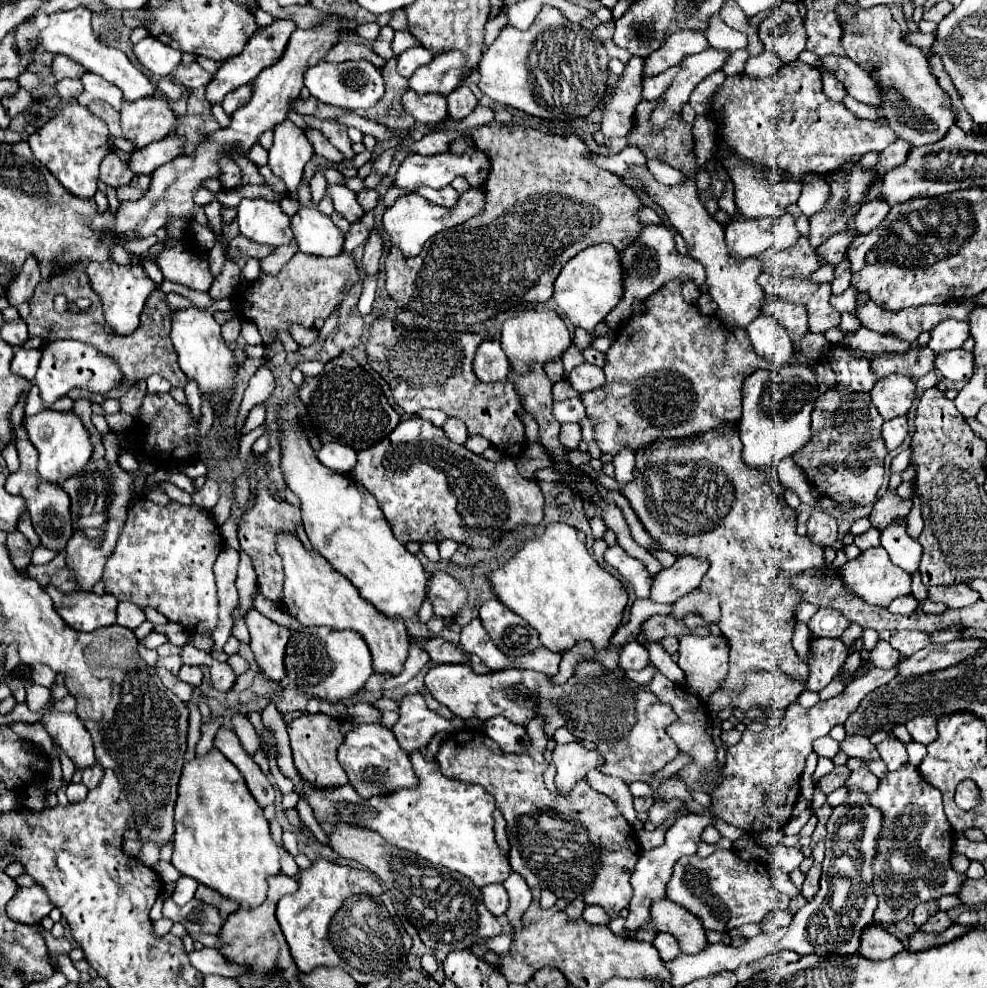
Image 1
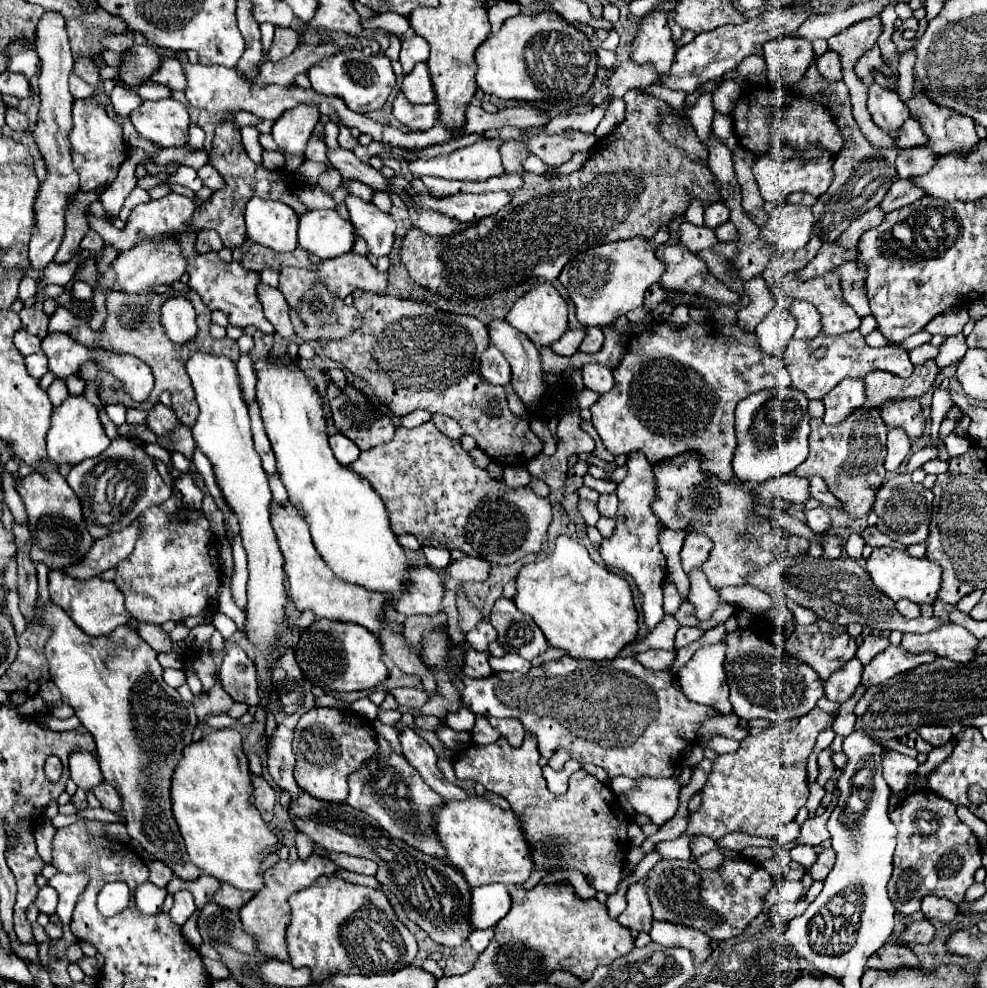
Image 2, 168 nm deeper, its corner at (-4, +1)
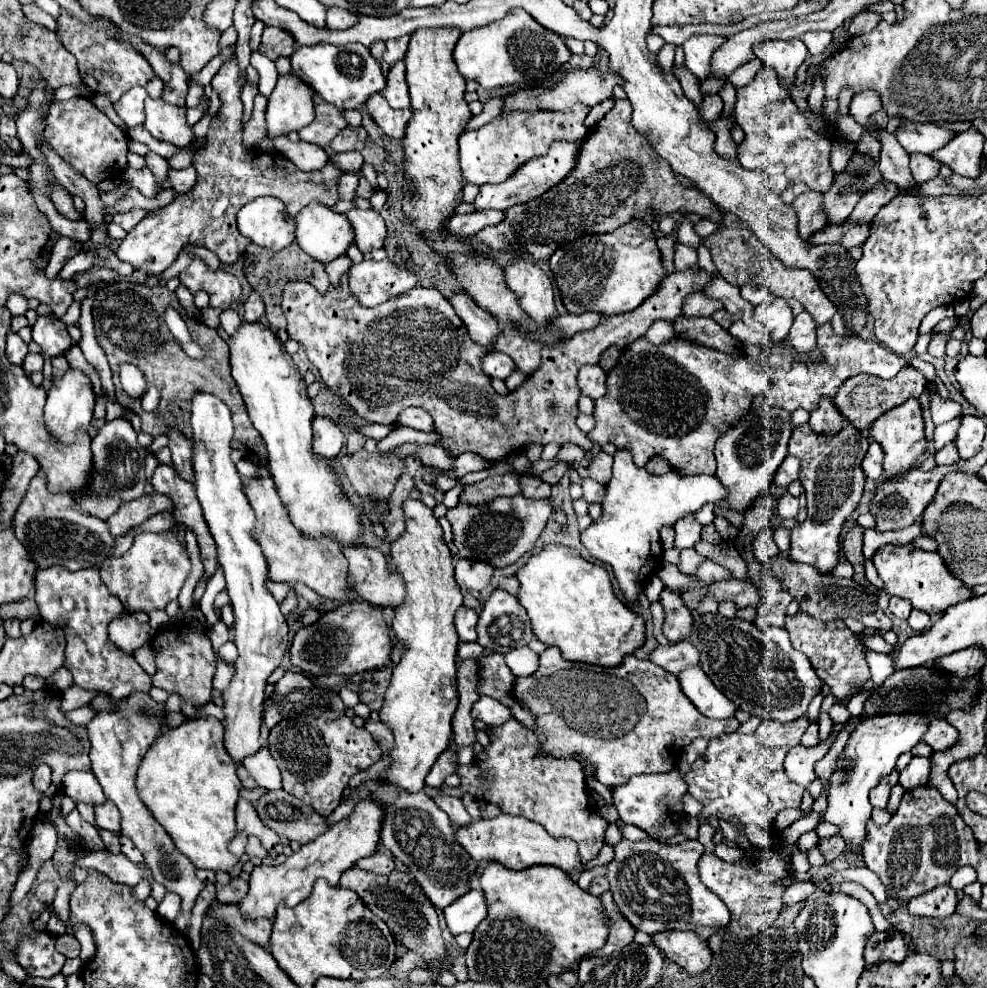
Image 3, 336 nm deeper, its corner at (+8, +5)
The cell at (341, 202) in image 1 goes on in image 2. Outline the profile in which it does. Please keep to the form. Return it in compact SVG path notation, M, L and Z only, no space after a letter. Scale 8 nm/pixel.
M348 194L346 206L350 212L350 222L356 232L366 240L370 254L388 256L394 242L394 220L390 214L380 212L372 202L364 202L358 196Z

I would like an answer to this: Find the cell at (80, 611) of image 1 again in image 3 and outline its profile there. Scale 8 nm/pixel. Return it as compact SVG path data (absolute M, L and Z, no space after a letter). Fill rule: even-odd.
M46 568L36 576L36 604L40 616L56 626L64 628L66 634L66 662L64 666L72 672L74 684L84 690L108 692L114 700L124 700L134 692L150 692L152 678L140 668L134 656L120 652L108 640L108 624L124 614L120 600L108 592L100 580L98 568L86 568L84 572L68 572L64 568ZM62 596L70 596L74 608L64 612Z

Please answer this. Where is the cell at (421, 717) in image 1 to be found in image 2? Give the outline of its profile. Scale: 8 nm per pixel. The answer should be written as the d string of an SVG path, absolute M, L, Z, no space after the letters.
M404 726L400 730L400 742L402 742L402 752L408 758L408 762L420 772L424 782L434 788L434 792L438 792L446 800L452 800L452 798L464 800L466 798L466 792L462 788L450 784L444 778L444 774L436 766L434 748L422 736L418 736L412 726Z

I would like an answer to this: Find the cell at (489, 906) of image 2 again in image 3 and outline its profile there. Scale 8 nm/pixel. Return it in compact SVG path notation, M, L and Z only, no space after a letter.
M478 888L470 890L468 894L460 896L460 900L444 908L448 930L454 936L462 932L474 932L480 920L484 920L484 916L486 916L486 902L484 902L484 894Z

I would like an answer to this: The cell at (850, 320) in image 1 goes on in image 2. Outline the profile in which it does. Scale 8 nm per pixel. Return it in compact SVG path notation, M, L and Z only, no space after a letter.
M858 330L846 332L842 336L830 336L828 334L818 334L816 340L792 340L784 352L784 364L786 370L792 376L794 388L800 388L806 392L806 396L812 398L822 398L824 394L830 392L840 380L844 378L864 378L870 370L888 370L892 374L898 374L902 378L908 378L914 370L908 352L900 346L884 346L884 348L872 348L866 344L864 336Z

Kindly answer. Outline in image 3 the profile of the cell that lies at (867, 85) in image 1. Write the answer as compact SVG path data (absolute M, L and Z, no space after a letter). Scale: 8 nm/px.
M876 130L882 140L882 152L880 152L880 174L886 182L896 184L902 190L914 190L918 184L914 182L910 168L908 168L908 152L904 152L904 148L900 148L898 140L884 132L884 130Z

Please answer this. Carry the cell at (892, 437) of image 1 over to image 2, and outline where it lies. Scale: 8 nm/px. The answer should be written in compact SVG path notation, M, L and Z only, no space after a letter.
M890 428L888 430L886 448L888 448L888 456L884 460L884 466L886 466L886 470L896 470L910 452L910 440L904 434L904 428Z

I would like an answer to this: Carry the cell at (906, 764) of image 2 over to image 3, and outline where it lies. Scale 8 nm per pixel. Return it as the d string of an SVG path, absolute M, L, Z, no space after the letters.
M894 770L892 776L886 776L886 780L880 782L880 784L872 790L870 804L872 804L874 808L886 808L888 798L890 798L890 790L892 790L892 786L896 786L896 784L898 784L898 772Z

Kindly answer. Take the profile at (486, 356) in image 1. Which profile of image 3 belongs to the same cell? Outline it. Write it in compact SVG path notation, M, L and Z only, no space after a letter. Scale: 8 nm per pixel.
M488 352L488 356L484 356L484 372L490 378L506 380L514 372L514 368L516 368L516 364L508 354Z

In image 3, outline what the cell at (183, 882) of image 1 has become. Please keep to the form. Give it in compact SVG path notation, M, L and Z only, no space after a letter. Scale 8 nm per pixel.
M168 892L168 894L164 896L164 900L162 900L162 904L158 906L156 912L158 912L160 918L164 918L164 920L168 920L168 922L174 922L176 914L180 912L180 896Z

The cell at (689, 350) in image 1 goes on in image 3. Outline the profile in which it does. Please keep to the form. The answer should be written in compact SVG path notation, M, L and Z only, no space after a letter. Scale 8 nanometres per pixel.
M640 338L624 350L618 364L608 372L606 386L608 392L596 400L596 428L588 434L588 438L600 446L610 442L616 448L632 452L638 466L644 466L652 456L664 456L676 472L694 476L716 472L716 440L724 436L736 420L746 416L754 396L768 390L770 378L744 354L724 354L684 338L672 338L662 346L654 346Z

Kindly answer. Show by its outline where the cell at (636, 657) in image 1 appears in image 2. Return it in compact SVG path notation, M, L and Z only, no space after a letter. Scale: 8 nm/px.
M646 650L642 654L636 656L636 660L650 670L666 670L676 658L676 652L668 652L668 650Z

